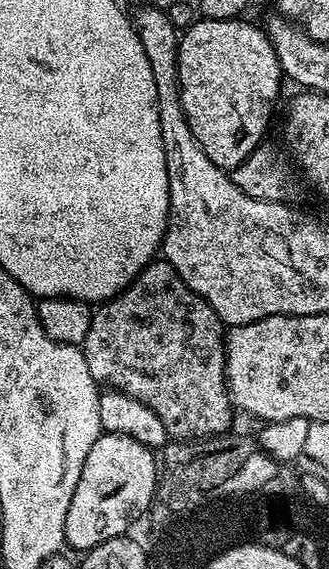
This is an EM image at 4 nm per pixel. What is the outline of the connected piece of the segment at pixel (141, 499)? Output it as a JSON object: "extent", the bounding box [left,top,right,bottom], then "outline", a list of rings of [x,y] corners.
{"extent":[66,432,160,550],"outline":[[[115,432],[99,436],[92,450],[88,450],[88,458],[84,458],[84,470],[80,470],[80,482],[76,482],[76,494],[72,494],[72,506],[68,506],[66,544],[89,550],[97,544],[127,533],[139,512],[146,511],[154,499],[159,473],[160,464],[156,459],[155,449],[136,442],[136,438],[128,438]]]}

